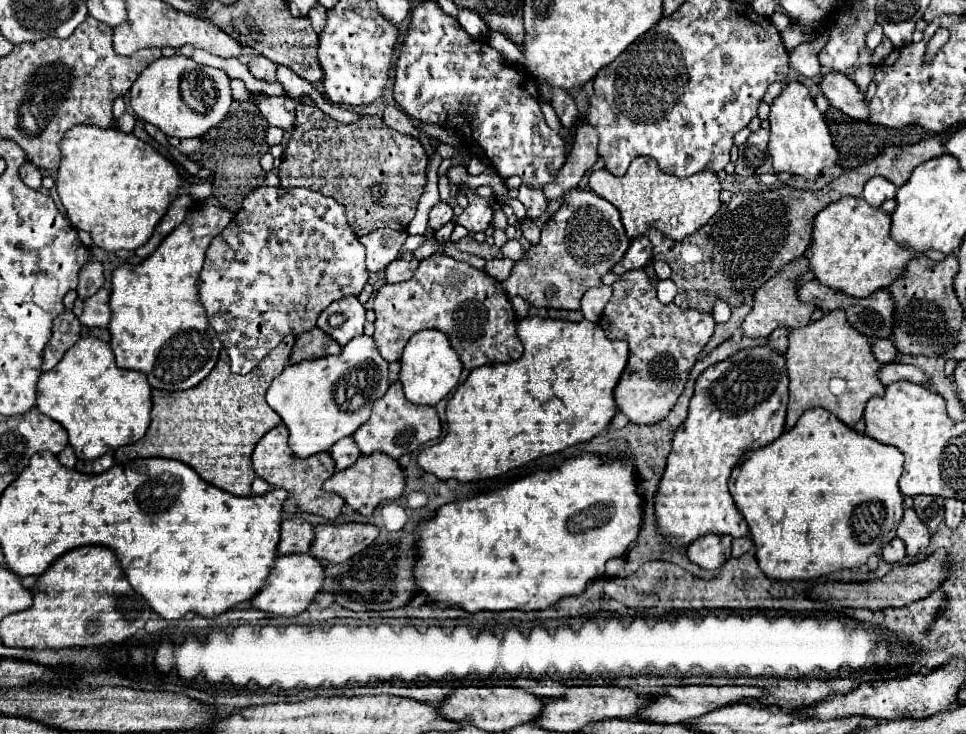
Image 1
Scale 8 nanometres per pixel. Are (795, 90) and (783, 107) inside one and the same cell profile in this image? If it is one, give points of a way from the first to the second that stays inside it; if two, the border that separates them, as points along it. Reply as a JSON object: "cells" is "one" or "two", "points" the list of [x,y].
{"cells":"one","points":[[785,99]]}

